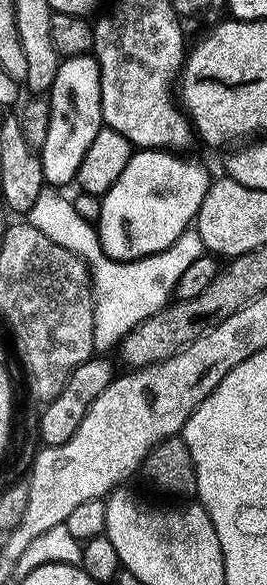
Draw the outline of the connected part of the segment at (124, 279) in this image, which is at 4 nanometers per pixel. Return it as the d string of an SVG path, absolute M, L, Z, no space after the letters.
M47 187L35 199L31 211L27 215L27 224L35 227L35 231L43 231L47 239L59 243L59 247L67 247L79 259L89 266L89 278L93 281L93 310L95 311L95 343L94 350L116 350L121 341L143 319L155 315L170 304L174 296L173 288L181 281L181 276L206 252L203 240L196 228L185 230L171 247L161 253L153 253L150 257L141 257L137 261L117 261L108 257L101 246L101 236L97 233L94 222L82 219L68 196L64 197L57 187Z

